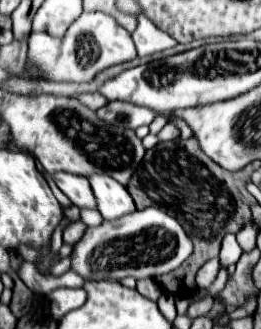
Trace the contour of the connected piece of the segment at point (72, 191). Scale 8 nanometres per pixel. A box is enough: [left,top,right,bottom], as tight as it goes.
[53,171,95,207]

